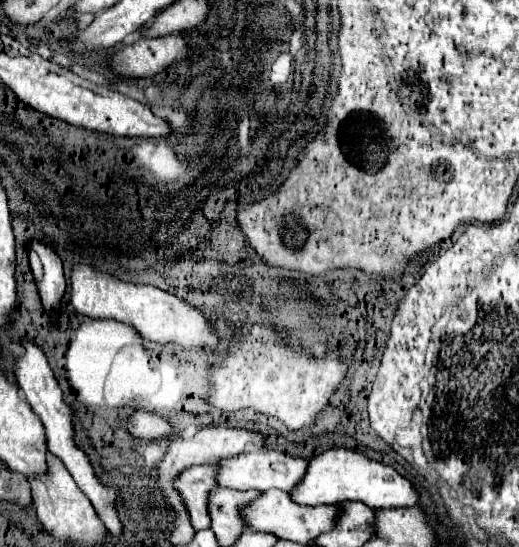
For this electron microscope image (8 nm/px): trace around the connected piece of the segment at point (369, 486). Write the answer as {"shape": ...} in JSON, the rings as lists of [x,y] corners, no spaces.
{"shape":[[[331,448],[315,456],[315,460],[311,460],[303,482],[295,492],[291,492],[291,498],[299,504],[311,504],[311,506],[359,500],[373,508],[403,508],[403,506],[415,506],[419,502],[419,490],[413,486],[411,480],[407,480],[387,464],[369,460],[367,456],[347,448]]]}

